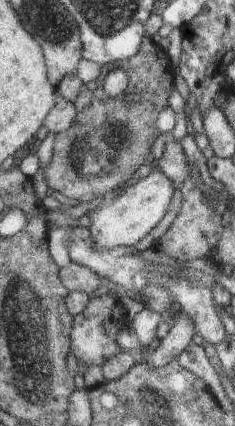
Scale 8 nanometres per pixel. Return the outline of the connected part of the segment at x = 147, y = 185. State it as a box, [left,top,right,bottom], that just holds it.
[89,167,175,249]

